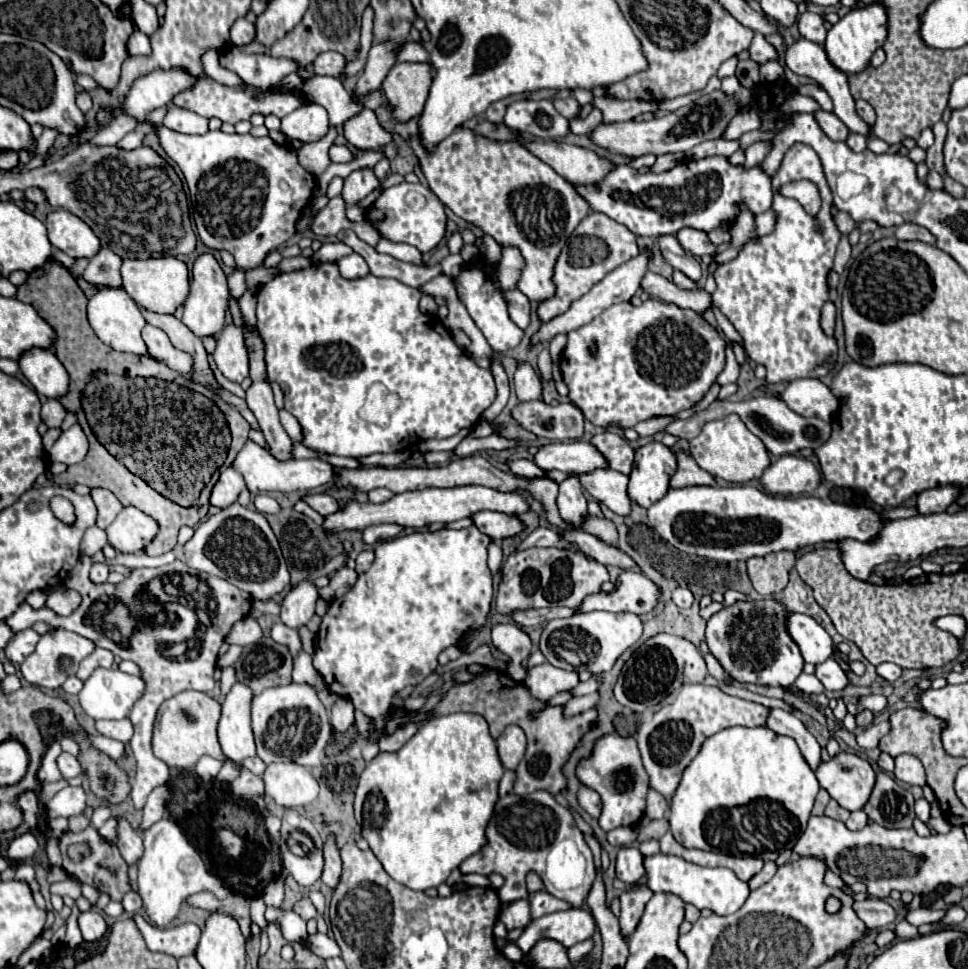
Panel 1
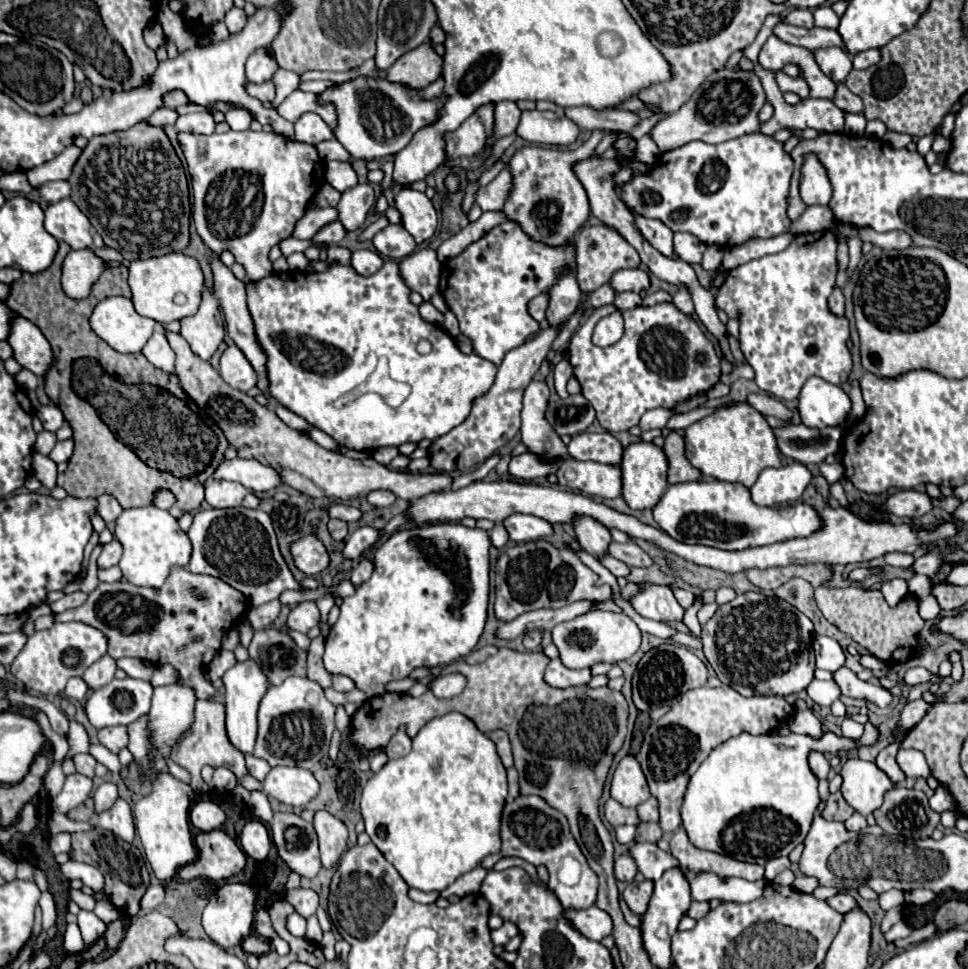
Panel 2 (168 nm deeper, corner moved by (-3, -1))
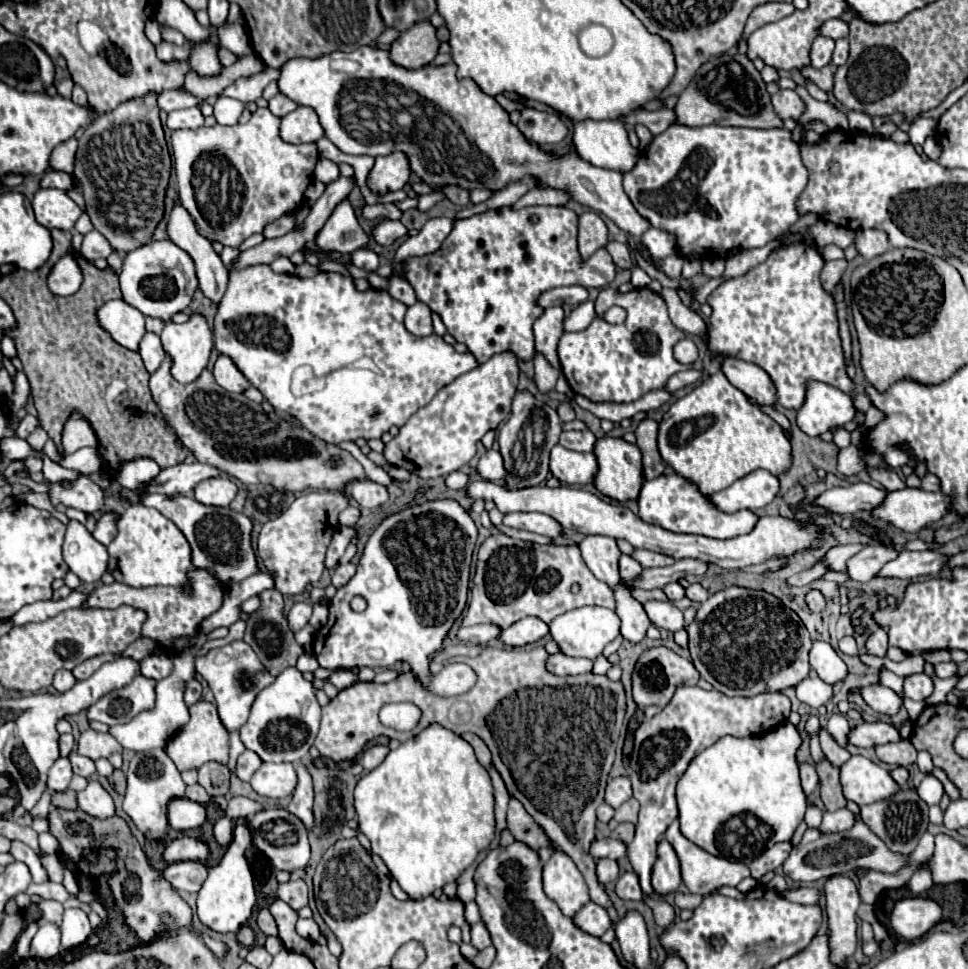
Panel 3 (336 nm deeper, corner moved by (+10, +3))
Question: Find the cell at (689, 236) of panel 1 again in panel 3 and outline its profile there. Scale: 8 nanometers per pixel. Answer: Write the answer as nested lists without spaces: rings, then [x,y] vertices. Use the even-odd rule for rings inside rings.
[[[650,228],[642,238],[640,244],[646,246],[648,254],[656,260],[662,260],[666,256],[674,256],[678,254],[678,246],[674,236],[670,236],[670,232],[662,232],[658,228]]]

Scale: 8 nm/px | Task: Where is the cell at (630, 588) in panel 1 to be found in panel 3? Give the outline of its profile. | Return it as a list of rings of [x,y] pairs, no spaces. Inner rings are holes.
[[[648,600],[648,602],[644,604],[644,608],[646,608],[646,614],[648,614],[650,622],[652,622],[654,626],[658,626],[660,630],[664,628],[664,630],[676,632],[676,630],[680,630],[680,628],[686,626],[682,612],[680,612],[674,604],[670,604],[670,602]]]

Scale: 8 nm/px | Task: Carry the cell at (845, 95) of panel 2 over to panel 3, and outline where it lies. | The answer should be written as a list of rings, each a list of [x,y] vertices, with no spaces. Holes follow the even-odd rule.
[[[804,66],[800,68],[802,76],[812,80],[818,88],[822,88],[824,92],[832,92],[832,84],[834,84],[834,74],[832,74],[832,68],[830,66],[824,66],[820,70],[812,68],[812,66]]]

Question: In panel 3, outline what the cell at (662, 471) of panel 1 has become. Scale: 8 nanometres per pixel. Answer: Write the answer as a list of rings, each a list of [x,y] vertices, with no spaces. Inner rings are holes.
[[[604,436],[596,442],[594,456],[598,458],[598,474],[594,478],[594,486],[604,496],[610,496],[612,500],[618,500],[618,502],[638,500],[638,492],[642,490],[642,484],[646,480],[642,476],[642,452],[638,452],[638,446],[630,444],[622,438]]]

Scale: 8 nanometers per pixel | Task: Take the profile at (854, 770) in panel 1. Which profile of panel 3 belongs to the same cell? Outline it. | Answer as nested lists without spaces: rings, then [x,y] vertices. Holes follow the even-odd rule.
[[[852,756],[840,766],[840,784],[844,798],[858,806],[884,800],[898,792],[898,784],[892,780],[888,770],[864,756]]]

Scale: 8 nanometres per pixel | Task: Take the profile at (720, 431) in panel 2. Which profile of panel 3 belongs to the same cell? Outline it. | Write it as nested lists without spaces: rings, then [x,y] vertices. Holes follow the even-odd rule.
[[[722,372],[708,376],[708,380],[702,386],[698,386],[688,396],[684,396],[682,400],[678,400],[670,406],[670,410],[664,414],[664,418],[660,422],[658,448],[660,448],[664,462],[670,464],[676,470],[676,474],[692,480],[704,494],[720,492],[720,490],[728,488],[732,482],[736,482],[738,478],[742,478],[758,468],[764,468],[764,470],[780,476],[782,472],[788,470],[790,452],[792,452],[790,440],[784,436],[782,428],[770,416],[766,416],[760,408],[752,406],[748,402],[746,394],[742,394],[738,388],[734,388]]]

